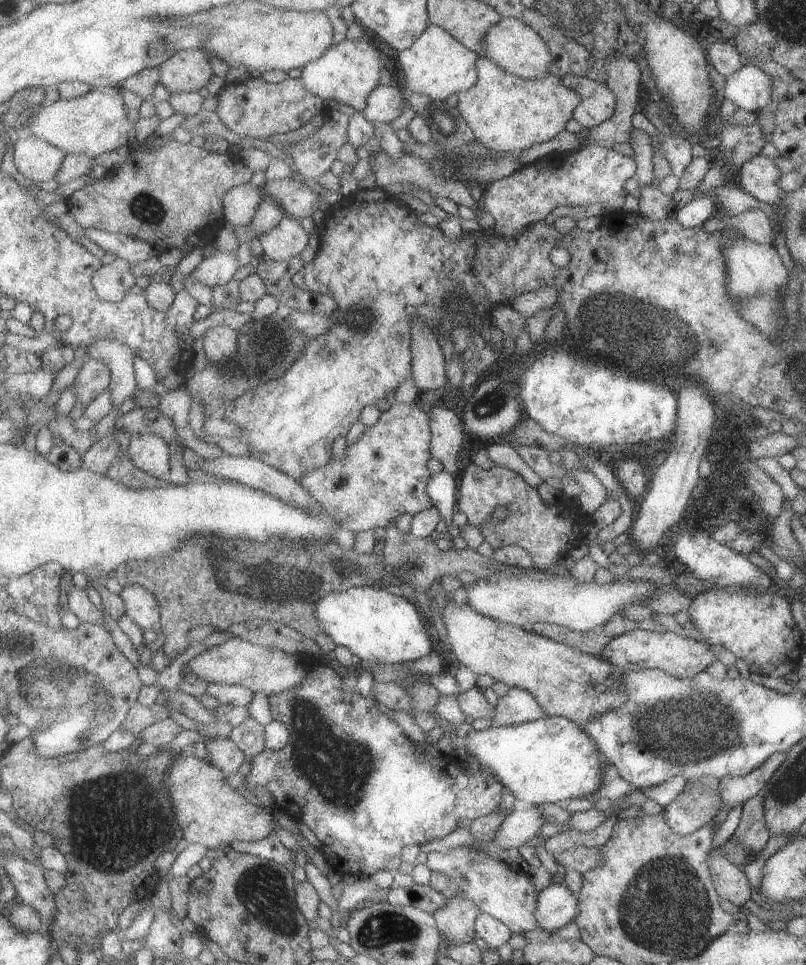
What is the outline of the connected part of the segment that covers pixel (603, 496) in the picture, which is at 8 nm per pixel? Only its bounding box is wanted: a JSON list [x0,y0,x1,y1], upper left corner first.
[572,468,609,518]

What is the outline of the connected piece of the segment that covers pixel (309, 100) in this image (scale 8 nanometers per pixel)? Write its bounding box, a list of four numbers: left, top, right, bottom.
[218,77,324,140]

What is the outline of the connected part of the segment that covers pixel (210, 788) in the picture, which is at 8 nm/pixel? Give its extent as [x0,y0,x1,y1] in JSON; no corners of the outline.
[169,749,277,849]

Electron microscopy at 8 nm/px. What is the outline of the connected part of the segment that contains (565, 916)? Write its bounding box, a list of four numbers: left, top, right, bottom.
[537,884,579,934]

